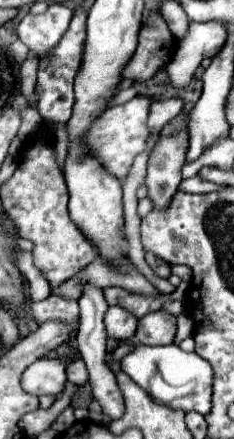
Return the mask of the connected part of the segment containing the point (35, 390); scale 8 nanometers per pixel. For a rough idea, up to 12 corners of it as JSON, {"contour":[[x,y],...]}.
{"contour":[[40,359],[22,377],[28,393],[60,395],[66,361]]}

